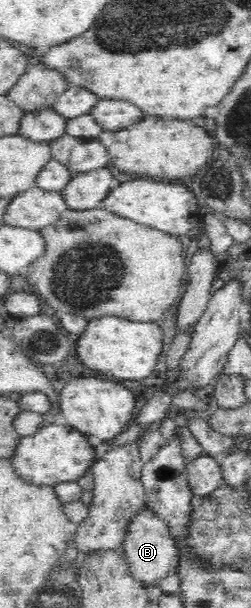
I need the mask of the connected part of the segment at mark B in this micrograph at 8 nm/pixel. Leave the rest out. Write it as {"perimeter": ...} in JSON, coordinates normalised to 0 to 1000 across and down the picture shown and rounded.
{"perimeter":[[[594,836],[570,837],[506,870],[494,890],[490,914],[506,919],[506,938],[570,959],[578,967],[618,965],[657,949],[673,949],[673,936],[689,921],[709,916],[709,898],[673,877],[673,865],[657,857],[633,854]]]}

